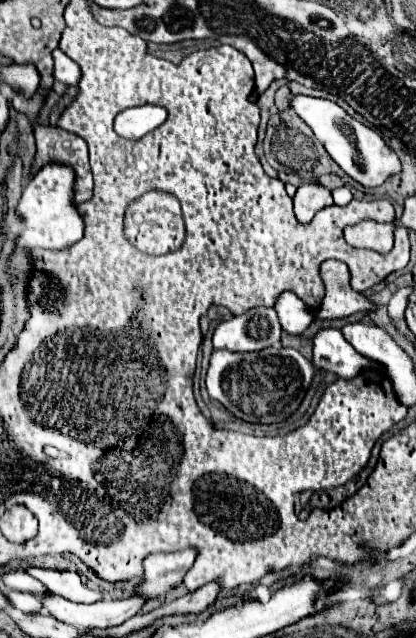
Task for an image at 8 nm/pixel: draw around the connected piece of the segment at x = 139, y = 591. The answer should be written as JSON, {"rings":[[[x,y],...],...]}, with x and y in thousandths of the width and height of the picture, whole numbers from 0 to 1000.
{"rings":[[[466,857],[438,861],[423,867],[370,867],[356,870],[341,882],[346,904],[337,917],[322,920],[322,936],[341,936],[346,942],[375,939],[428,920],[447,901],[447,895],[466,886],[476,864]]]}

